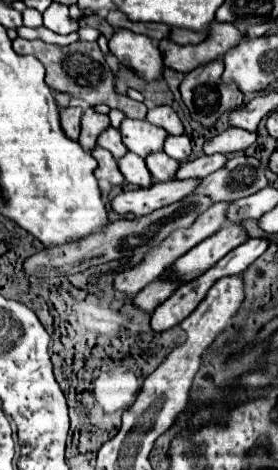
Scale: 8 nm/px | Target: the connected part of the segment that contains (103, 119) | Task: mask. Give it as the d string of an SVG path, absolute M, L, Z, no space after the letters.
M89 107L81 117L81 137L79 145L85 151L91 151L97 145L97 137L101 131L105 131L109 125L109 117L97 113L93 107Z

